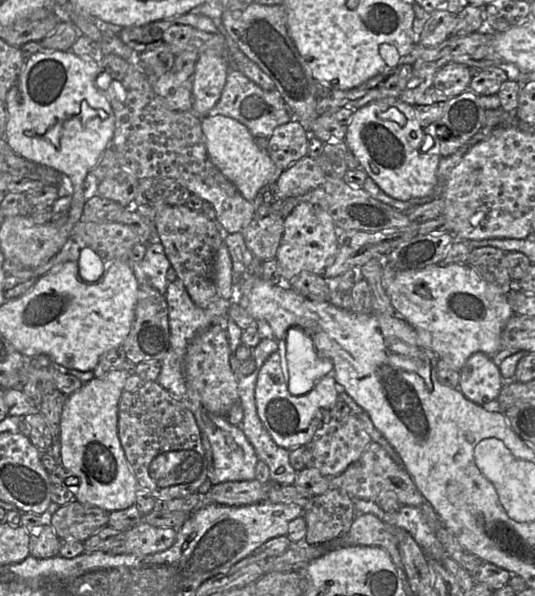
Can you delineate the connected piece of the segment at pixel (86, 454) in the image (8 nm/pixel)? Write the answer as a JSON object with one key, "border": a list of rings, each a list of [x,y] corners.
{"border":[[[111,369],[101,378],[94,377],[67,396],[61,414],[59,439],[62,465],[79,479],[75,499],[84,505],[97,506],[108,512],[124,510],[136,505],[137,479],[127,461],[118,435],[119,401],[129,373],[124,369]]]}

